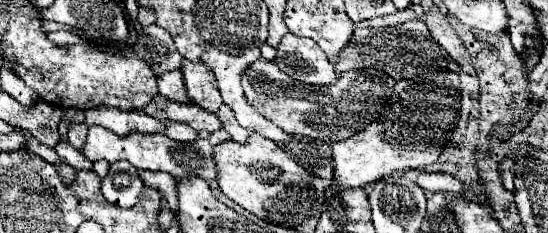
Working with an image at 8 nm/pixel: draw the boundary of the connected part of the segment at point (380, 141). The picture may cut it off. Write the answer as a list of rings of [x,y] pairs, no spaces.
[[[372,122],[366,130],[362,130],[362,132],[358,132],[358,134],[354,134],[352,138],[348,138],[348,140],[342,140],[342,142],[332,142],[330,144],[330,148],[332,148],[332,160],[334,160],[334,164],[332,164],[332,170],[334,170],[334,186],[340,186],[340,188],[362,188],[364,184],[370,184],[370,182],[376,182],[376,180],[380,180],[382,176],[388,176],[388,174],[394,174],[395,172],[405,171],[407,169],[423,169],[423,168],[408,168],[408,166],[428,166],[428,164],[432,164],[432,162],[436,162],[438,160],[438,156],[440,156],[440,146],[416,146],[416,150],[412,150],[412,146],[402,146],[400,144],[400,126],[394,126],[394,124],[388,124],[388,122]]]

